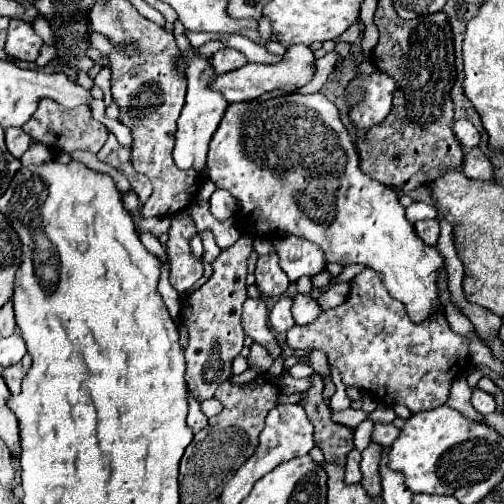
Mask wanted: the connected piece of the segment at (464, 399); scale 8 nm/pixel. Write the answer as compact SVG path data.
M460 377L460 379L456 379L456 381L452 383L448 407L460 411L464 417L468 417L468 419L472 419L472 421L484 421L484 417L474 411L472 403L470 403L470 397L472 397L472 389L468 387L466 379Z

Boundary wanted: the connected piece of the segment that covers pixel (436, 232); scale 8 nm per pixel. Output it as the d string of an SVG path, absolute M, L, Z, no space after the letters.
M426 219L426 221L416 221L414 223L416 235L426 243L426 245L436 245L440 237L440 225L436 219Z

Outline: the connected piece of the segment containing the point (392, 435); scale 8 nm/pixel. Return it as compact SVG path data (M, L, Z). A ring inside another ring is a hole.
M375 423L371 440L387 448L397 439L400 430L391 424Z

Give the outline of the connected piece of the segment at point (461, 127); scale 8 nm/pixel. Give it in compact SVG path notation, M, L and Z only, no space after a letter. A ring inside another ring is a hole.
M468 119L454 121L454 123L452 123L452 131L454 131L456 139L462 143L462 147L464 147L466 151L470 151L472 147L476 147L478 141L480 141L478 129L476 129Z

